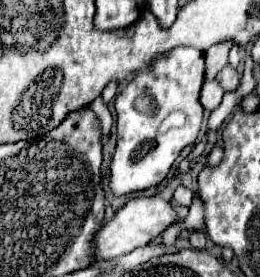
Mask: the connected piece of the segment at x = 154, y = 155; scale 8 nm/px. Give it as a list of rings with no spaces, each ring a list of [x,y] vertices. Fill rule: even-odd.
[[[175,48],[169,56],[157,58],[151,70],[141,70],[135,78],[121,90],[115,102],[117,110],[117,150],[111,158],[111,190],[115,196],[147,190],[161,184],[181,150],[197,140],[203,106],[199,104],[199,92],[203,86],[205,60],[203,52],[195,48]],[[139,94],[153,94],[157,98],[159,110],[155,116],[139,114],[133,102]]]

